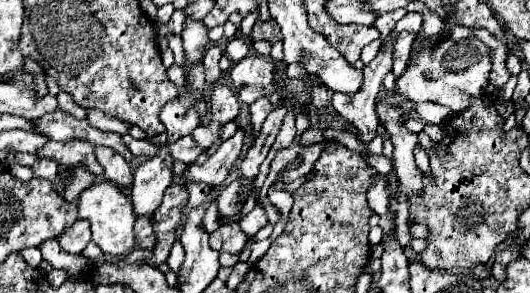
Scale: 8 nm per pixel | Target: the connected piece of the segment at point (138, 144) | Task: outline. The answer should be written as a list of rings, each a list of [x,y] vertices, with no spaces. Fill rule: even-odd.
[[[128,134],[128,136],[122,136],[122,138],[124,138],[126,146],[130,148],[130,152],[132,152],[134,156],[140,156],[140,154],[142,154],[142,158],[150,158],[152,154],[158,154],[158,150],[160,150],[160,148],[152,146],[150,140],[136,140],[136,138],[132,138],[130,134]]]

